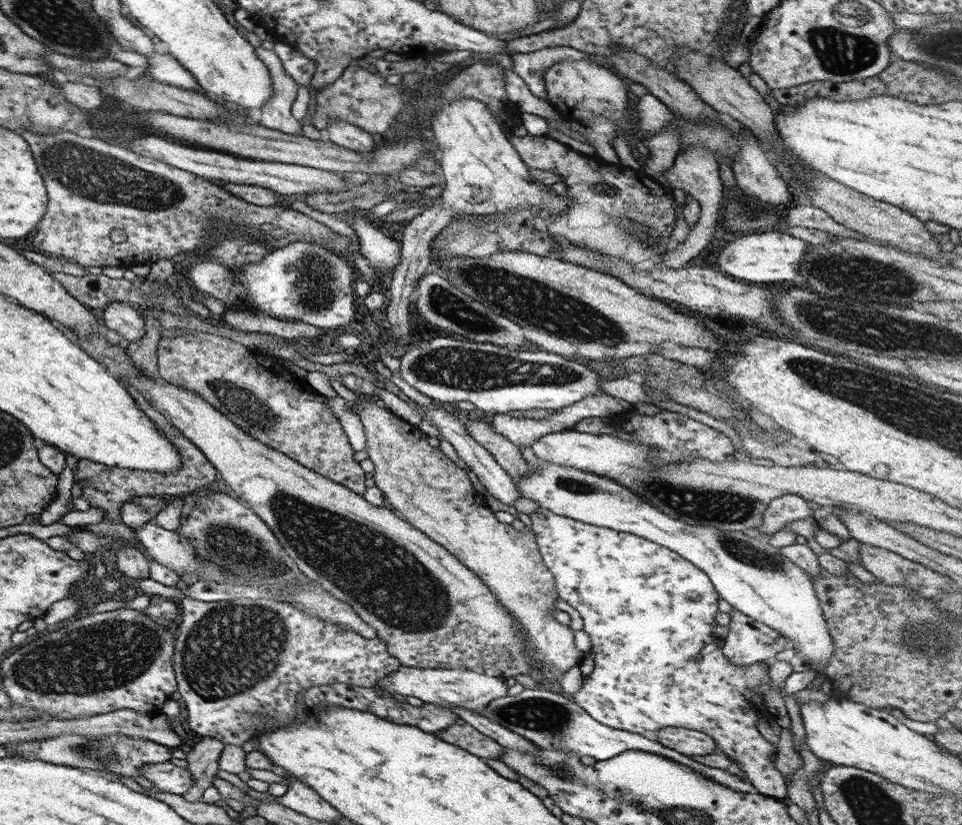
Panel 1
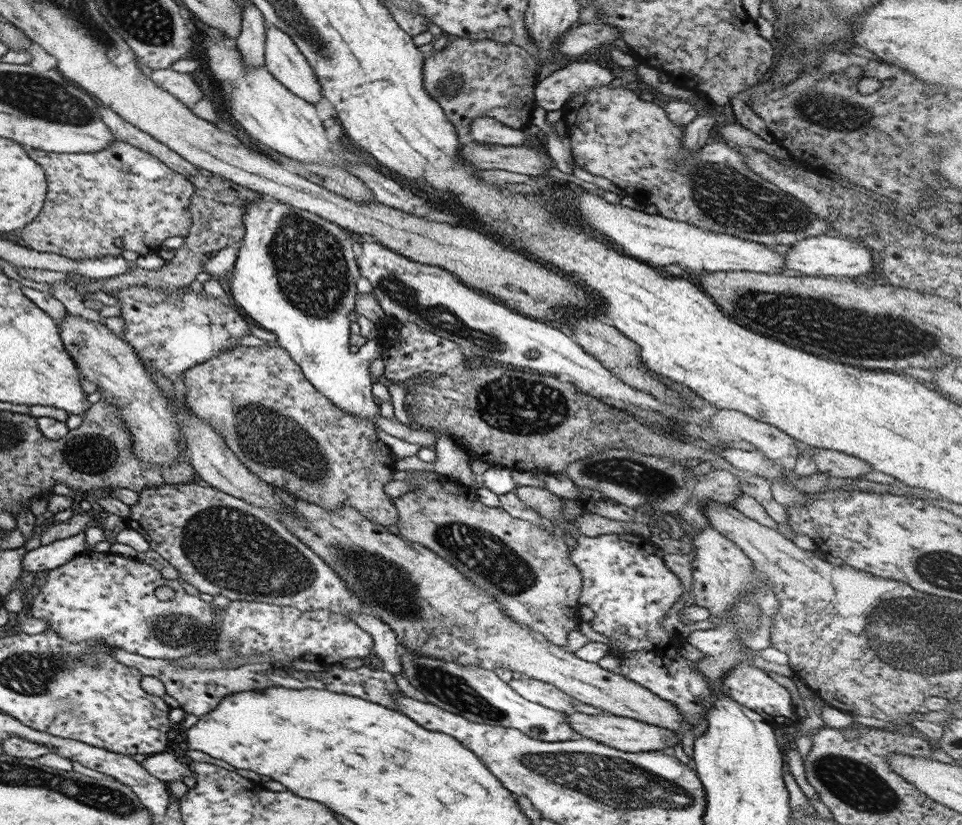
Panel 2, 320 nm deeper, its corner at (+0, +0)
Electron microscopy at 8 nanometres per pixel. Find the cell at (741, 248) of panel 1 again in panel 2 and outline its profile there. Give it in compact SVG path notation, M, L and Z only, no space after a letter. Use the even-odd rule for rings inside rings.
M832 234L809 236L789 245L789 250L783 254L783 264L786 268L797 270L807 276L834 277L834 276L871 276L873 260L867 248L863 248L860 241L843 238Z

